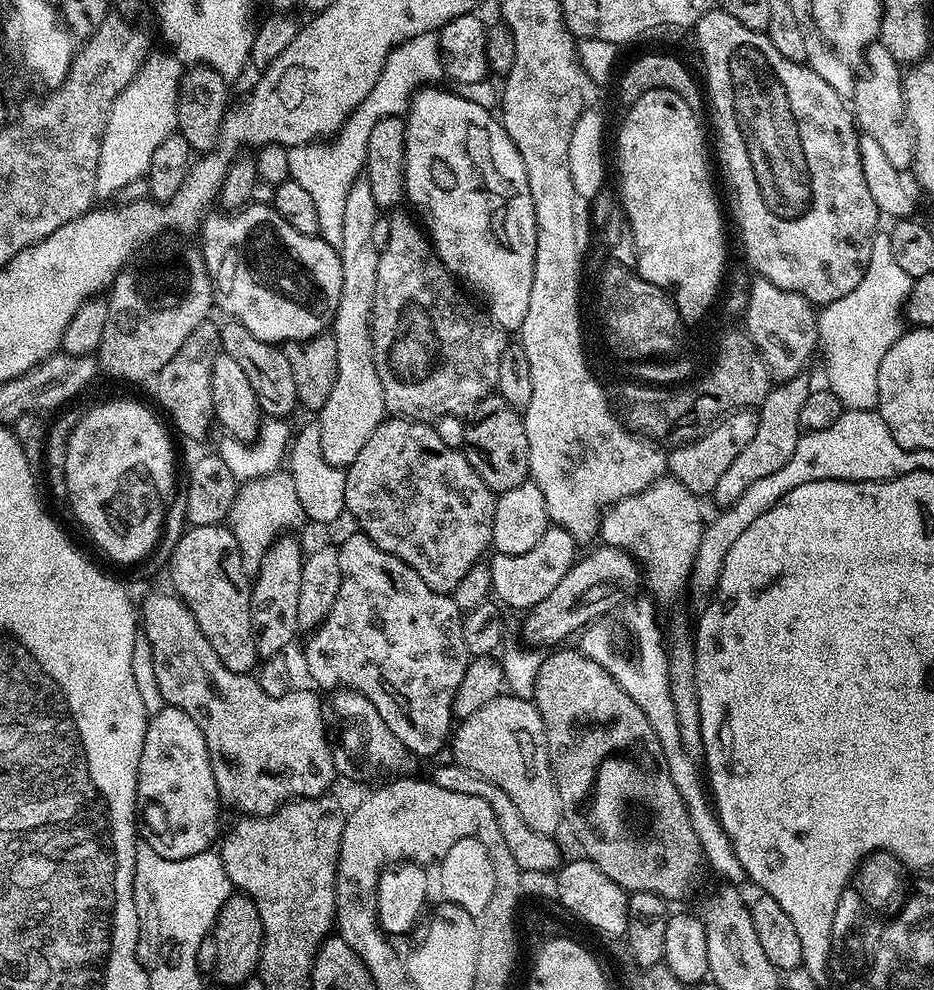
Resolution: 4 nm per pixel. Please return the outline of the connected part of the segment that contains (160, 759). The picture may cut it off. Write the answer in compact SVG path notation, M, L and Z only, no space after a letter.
M165 708L150 717L146 726L146 738L142 742L142 758L138 762L138 782L136 790L141 801L153 800L160 807L160 814L152 815L152 832L143 833L143 843L154 846L154 851L162 858L185 860L194 854L202 854L213 847L216 823L220 820L222 801L214 782L214 770L210 766L210 754L206 750L206 738L198 730L194 718L181 708Z

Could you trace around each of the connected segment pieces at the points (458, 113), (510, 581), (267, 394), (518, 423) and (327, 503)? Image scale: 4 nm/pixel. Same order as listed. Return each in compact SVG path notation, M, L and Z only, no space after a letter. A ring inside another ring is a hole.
M425 86L412 97L411 105L406 113L406 142L404 143L404 195L407 203L412 203L424 215L427 235L436 249L436 256L448 267L448 271L461 285L473 288L488 303L487 315L497 328L508 334L519 333L522 322L526 318L526 310L530 307L530 286L534 286L534 258L536 257L536 219L534 218L534 202L530 198L530 182L526 178L526 166L514 146L514 142L506 134L503 124L495 115L492 116L476 100L467 100L456 92L443 92L440 86Z
M549 526L546 534L542 534L538 546L526 550L526 554L502 554L496 552L487 561L490 566L490 582L492 583L492 596L505 609L524 608L531 610L547 598L562 582L566 570L570 570L578 559L578 541L570 533L555 526Z
M228 322L228 325L220 328L220 347L223 355L234 358L234 362L242 366L265 417L288 418L292 411L297 411L294 374L290 371L290 362L286 362L283 347L262 342L262 338L254 338L246 326L235 322Z
M499 394L488 396L476 405L466 424L462 451L468 457L470 466L478 470L478 478L482 478L482 482L486 482L492 492L499 494L514 490L514 486L529 479L528 443L523 415L511 408Z
M319 423L304 424L295 429L286 453L286 470L292 475L294 494L298 494L298 502L302 506L305 517L320 526L326 526L338 518L338 514L346 511L346 478L345 469L330 466L322 454L322 434Z

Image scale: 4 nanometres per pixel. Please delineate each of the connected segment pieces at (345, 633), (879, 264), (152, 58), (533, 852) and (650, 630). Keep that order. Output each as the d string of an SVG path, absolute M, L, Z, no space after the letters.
M361 531L356 532L354 538L342 542L338 547L340 549L338 566L342 566L342 586L338 586L338 599L334 601L334 610L330 610L330 614L322 621L320 627L307 637L308 645L304 648L304 664L308 667L309 678L313 680L311 683L320 690L336 688L341 684L344 688L353 688L354 691L361 692L372 703L373 710L380 715L381 722L385 724L383 727L392 732L394 738L398 738L398 742L402 742L409 753L413 752L416 756L432 756L435 752L442 751L443 748L445 751L450 740L450 733L454 728L452 715L454 694L458 694L458 685L462 683L462 674L466 674L466 666L470 659L466 650L466 642L462 638L460 607L453 602L451 595L430 590L430 586L426 586L426 582L422 582L422 578L418 578L418 574L414 574L414 570L406 566L406 562L386 554L386 550L379 548Z
M878 234L870 250L870 262L866 266L866 274L862 274L862 282L846 294L846 298L838 298L838 302L830 302L819 309L816 325L820 331L819 347L824 348L824 364L828 367L826 387L841 400L845 409L873 411L878 405L878 366L882 366L882 358L890 346L902 334L902 313L905 311L908 296L912 292L914 277L906 274L902 266L894 259L890 250L890 238L887 234Z
M150 54L135 79L115 99L99 151L96 195L104 200L147 175L159 143L177 131L177 96L184 65L174 56Z
M447 763L438 765L430 773L432 783L442 786L442 790L454 790L454 794L474 794L485 800L490 805L490 810L494 810L494 818L498 818L498 828L502 830L502 838L505 839L506 846L509 847L510 854L514 857L514 862L518 862L520 870L551 873L559 869L562 857L560 857L559 846L554 842L555 839L546 834L538 834L536 830L526 826L522 814L518 814L518 806L514 806L510 794L506 794L502 786L494 786L494 782L486 782L486 778L474 774L474 770L466 770L458 763Z
M643 599L638 601L628 612L628 628L632 631L633 638L636 639L636 660L627 660L616 649L616 644L612 641L612 636L608 633L604 622L590 624L579 633L579 651L583 652L586 658L598 662L598 666L605 668L618 682L618 686L622 686L622 690L626 690L626 694L630 694L630 698L639 706L642 714L646 714L650 726L654 726L654 734L658 734L658 742L662 742L662 750L666 758L666 766L670 770L670 778L674 778L674 786L678 789L678 794L682 794L682 802L690 814L690 826L694 826L694 834L698 834L698 842L702 846L705 863L709 869L712 868L718 875L726 879L723 881L734 886L741 885L742 882L747 881L747 876L742 869L738 854L735 853L726 830L722 830L720 820L716 817L715 807L706 793L701 773L696 767L695 761L686 754L686 750L682 746L678 714L674 714L674 698L670 698L666 632L664 636L659 622L656 621L657 605L651 599Z

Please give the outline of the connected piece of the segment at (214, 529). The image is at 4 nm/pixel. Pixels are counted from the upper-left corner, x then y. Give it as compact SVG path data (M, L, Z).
M224 524L189 527L182 534L178 546L174 546L174 554L166 572L167 575L172 575L171 591L179 596L184 605L194 614L202 634L206 634L206 642L214 646L214 654L222 658L222 662L230 671L251 673L258 664L254 646L254 630L250 622L252 585L250 573L244 568L242 562L242 550L238 550L238 538L234 538L232 530Z

